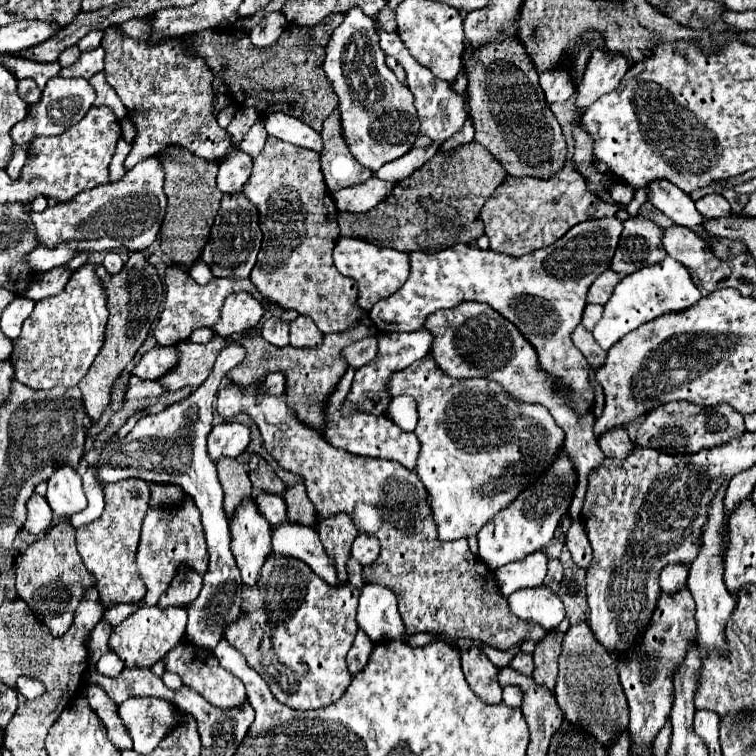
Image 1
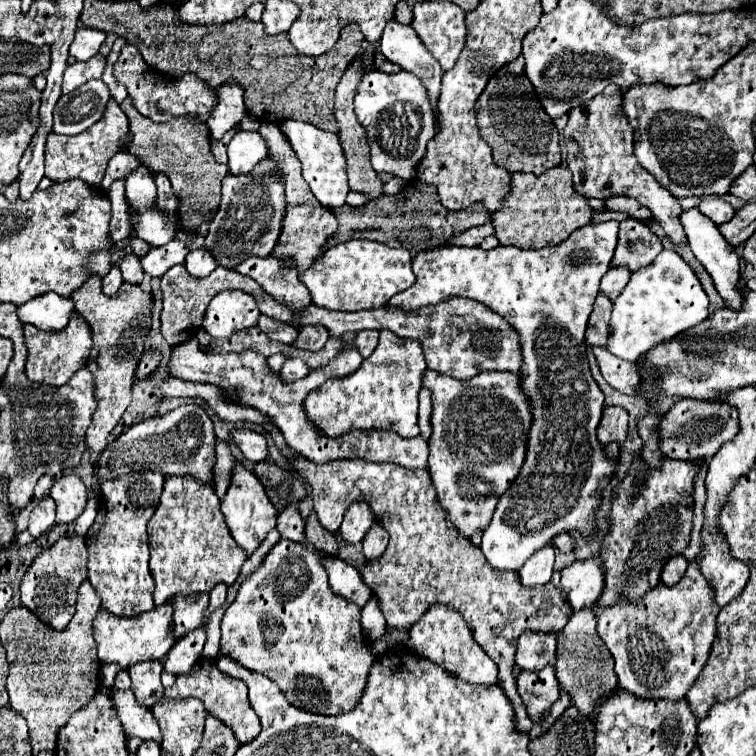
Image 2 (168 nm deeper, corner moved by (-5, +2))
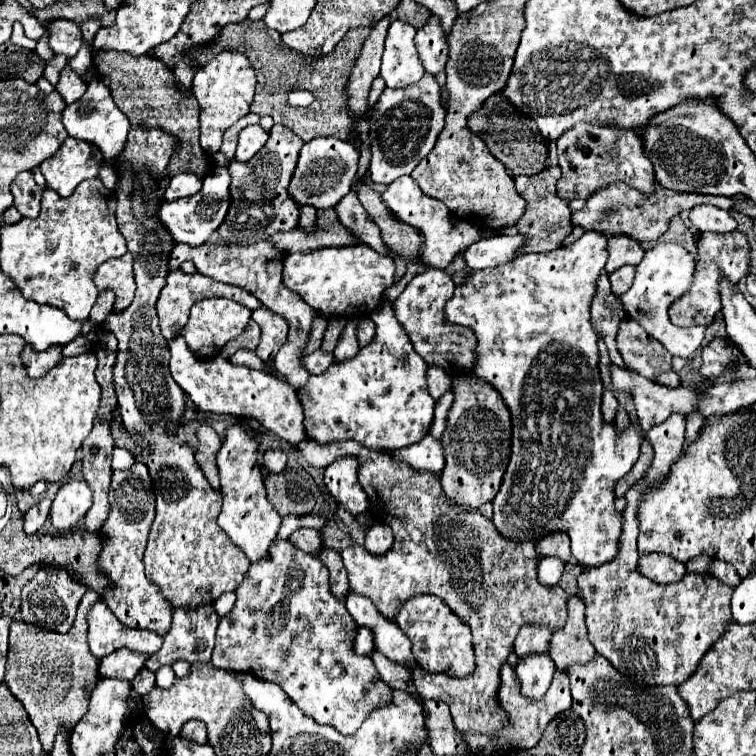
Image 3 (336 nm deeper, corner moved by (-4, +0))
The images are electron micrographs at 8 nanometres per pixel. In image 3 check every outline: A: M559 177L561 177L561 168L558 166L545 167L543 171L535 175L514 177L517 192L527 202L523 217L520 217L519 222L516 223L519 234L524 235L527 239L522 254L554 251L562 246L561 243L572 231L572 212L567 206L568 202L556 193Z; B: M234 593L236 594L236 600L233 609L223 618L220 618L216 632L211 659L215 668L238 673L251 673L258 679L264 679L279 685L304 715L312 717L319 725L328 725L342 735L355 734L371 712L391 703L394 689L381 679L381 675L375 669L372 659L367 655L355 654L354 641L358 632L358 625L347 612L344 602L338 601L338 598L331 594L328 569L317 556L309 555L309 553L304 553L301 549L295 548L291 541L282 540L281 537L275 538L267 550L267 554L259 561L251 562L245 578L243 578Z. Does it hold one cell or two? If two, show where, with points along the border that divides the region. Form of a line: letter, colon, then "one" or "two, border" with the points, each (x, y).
A: one
B: one

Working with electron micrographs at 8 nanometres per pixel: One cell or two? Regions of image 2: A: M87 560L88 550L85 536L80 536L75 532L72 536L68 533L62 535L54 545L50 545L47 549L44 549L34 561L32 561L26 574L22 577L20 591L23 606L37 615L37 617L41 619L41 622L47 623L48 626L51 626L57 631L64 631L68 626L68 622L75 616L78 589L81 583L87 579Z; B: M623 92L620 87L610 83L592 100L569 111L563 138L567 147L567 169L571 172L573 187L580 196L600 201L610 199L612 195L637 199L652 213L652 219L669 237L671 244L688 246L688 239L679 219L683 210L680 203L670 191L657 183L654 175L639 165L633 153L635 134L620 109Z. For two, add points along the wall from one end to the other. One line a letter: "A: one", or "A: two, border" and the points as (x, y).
A: one
B: one

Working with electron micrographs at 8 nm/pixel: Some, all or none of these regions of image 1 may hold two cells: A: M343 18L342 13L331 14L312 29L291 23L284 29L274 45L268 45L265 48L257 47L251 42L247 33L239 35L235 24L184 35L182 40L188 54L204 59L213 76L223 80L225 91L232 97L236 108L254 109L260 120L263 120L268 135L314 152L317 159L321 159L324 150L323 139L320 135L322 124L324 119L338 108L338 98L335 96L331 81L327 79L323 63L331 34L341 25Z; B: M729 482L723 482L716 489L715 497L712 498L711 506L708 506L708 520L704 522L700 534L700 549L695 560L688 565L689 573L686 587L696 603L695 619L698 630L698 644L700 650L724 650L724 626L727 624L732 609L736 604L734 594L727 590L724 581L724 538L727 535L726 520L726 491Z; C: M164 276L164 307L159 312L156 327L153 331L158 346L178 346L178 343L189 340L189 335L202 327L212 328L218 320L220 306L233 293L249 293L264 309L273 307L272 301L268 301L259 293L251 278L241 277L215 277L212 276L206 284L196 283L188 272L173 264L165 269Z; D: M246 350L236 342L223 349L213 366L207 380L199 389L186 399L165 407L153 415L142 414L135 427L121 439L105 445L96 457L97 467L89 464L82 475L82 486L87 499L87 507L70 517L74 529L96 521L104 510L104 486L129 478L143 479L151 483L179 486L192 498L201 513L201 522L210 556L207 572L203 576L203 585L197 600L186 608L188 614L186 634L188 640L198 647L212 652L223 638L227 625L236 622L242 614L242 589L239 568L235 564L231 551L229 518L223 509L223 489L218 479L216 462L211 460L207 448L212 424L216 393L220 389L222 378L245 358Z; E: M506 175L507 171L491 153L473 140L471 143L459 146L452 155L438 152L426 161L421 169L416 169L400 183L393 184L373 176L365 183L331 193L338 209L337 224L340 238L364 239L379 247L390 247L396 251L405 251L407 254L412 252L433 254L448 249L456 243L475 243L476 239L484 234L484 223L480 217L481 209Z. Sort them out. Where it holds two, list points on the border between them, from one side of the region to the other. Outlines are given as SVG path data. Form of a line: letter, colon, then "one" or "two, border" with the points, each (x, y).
A: two, border (261, 119), (271, 112), (280, 110), (299, 118), (319, 132)
B: one
C: one
D: one
E: two, border (395, 184), (389, 194), (369, 210), (364, 212), (338, 212)

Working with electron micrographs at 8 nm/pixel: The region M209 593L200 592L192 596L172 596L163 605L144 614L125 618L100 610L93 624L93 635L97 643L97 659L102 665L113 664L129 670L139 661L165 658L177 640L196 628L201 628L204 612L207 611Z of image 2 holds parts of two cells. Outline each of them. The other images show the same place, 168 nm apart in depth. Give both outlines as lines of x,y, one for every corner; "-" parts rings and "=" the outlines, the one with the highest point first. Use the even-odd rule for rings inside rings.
200,592
192,596
172,596
167,604
173,610
173,630
176,640
183,638
196,628
201,628
204,612
207,611
209,593
=
167,603
154,606
154,609
131,618
100,610
94,619
93,635
97,643
97,659
101,664
113,664
126,670
132,668
135,663
147,659
163,661
173,645
177,643
173,630
173,610

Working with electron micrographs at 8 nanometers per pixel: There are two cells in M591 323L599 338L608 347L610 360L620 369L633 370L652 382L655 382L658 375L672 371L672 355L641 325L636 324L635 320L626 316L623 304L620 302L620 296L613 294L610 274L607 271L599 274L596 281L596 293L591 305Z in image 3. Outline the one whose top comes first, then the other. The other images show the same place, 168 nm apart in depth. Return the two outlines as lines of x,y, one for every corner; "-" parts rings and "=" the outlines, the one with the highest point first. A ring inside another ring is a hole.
604,271
596,281
596,293
591,305
591,323
599,338
608,347
610,360
620,369
628,369
616,346
618,327
624,316
626,312
620,302
620,296
613,294
610,274
=
624,316
618,327
616,346
628,370
649,381
655,382
658,375
672,371
669,351
629,316

